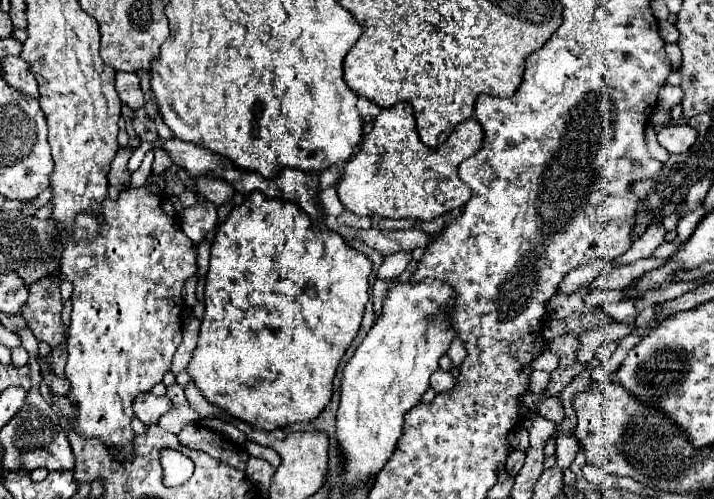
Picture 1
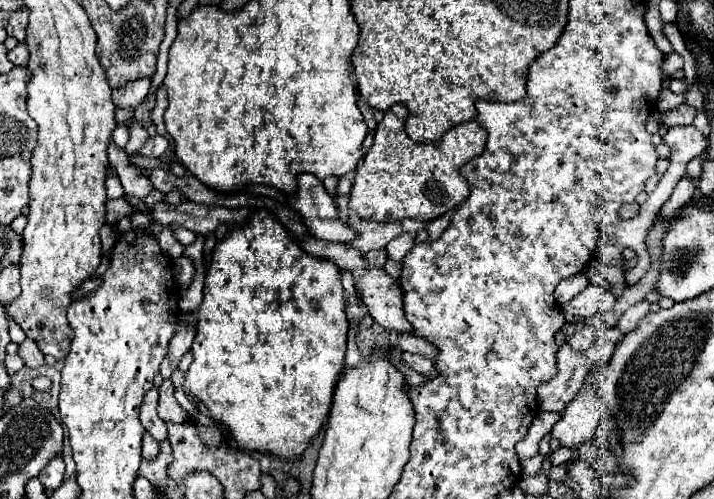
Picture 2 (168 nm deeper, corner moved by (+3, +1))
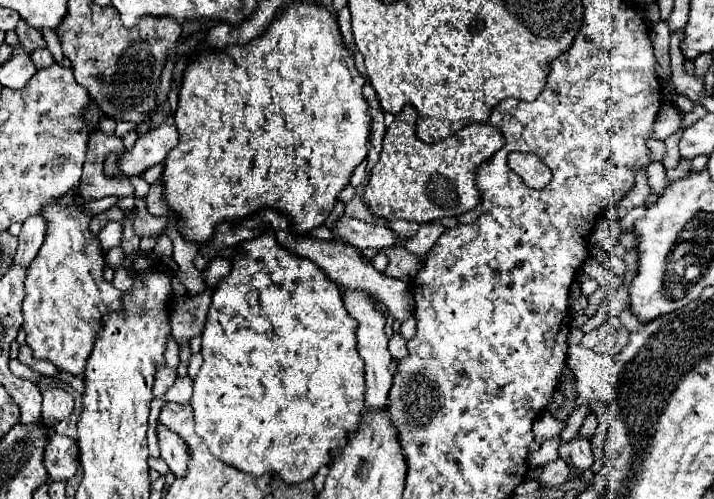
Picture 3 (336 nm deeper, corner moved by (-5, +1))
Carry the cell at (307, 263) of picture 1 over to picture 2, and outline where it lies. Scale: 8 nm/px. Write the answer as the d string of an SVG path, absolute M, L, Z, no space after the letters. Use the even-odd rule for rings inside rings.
M258 209L254 215L250 215L250 221L242 225L242 229L236 229L232 233L226 233L226 237L216 243L212 253L212 263L206 273L204 283L204 301L198 309L198 323L196 323L196 339L192 345L194 361L186 373L184 391L186 395L198 405L198 411L206 417L214 419L216 423L222 423L228 427L230 437L236 441L236 447L244 453L264 453L274 455L284 461L298 461L310 441L318 435L318 431L328 421L328 411L332 407L332 395L336 387L336 379L340 371L344 369L344 353L346 353L346 341L348 341L348 319L344 313L344 287L342 287L342 275L334 265L328 265L328 261L318 261L318 257L306 257L302 253L300 245L288 237L286 229L278 223L278 219L272 217L268 211Z

